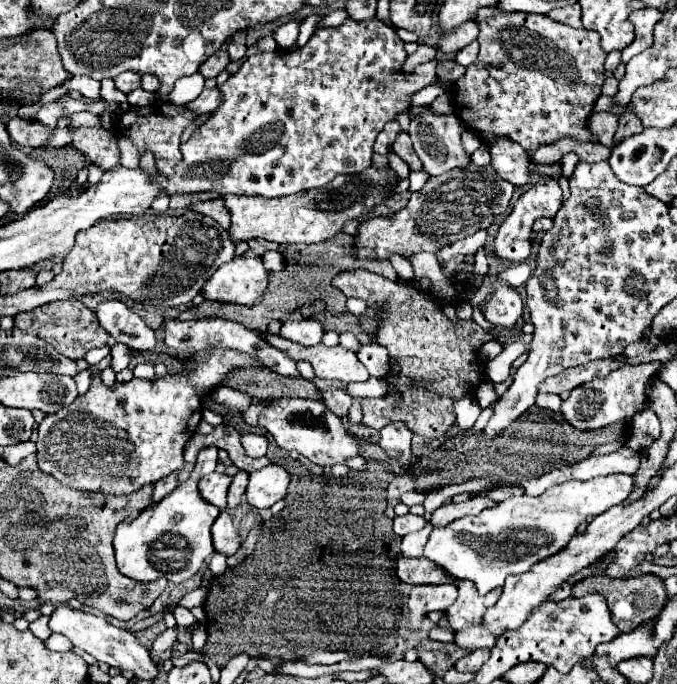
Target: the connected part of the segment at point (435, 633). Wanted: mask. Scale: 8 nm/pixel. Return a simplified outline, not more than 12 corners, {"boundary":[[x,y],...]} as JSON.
{"boundary":[[437,625],[429,631],[435,641],[451,642],[455,633]]}

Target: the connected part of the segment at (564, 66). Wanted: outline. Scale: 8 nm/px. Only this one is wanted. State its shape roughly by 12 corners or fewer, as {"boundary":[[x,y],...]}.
{"boundary":[[481,7],[453,107],[523,149],[585,127],[597,31]]}

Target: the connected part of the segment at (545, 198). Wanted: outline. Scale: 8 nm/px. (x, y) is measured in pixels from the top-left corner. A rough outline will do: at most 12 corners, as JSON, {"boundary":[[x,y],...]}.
{"boundary":[[543,175],[515,203],[495,237],[495,255],[523,261],[531,227],[553,217],[563,199]]}

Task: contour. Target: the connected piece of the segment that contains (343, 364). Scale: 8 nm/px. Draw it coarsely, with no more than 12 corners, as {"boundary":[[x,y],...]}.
{"boundary":[[259,333],[289,359],[309,361],[315,375],[365,381],[369,373],[353,351],[325,345],[303,347]]}

